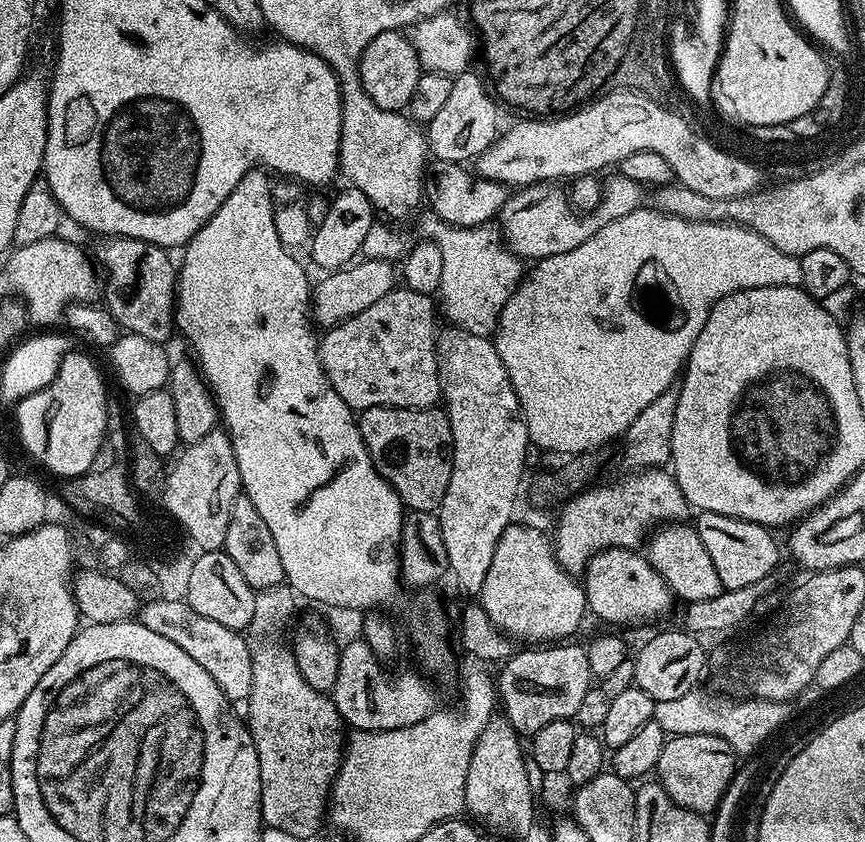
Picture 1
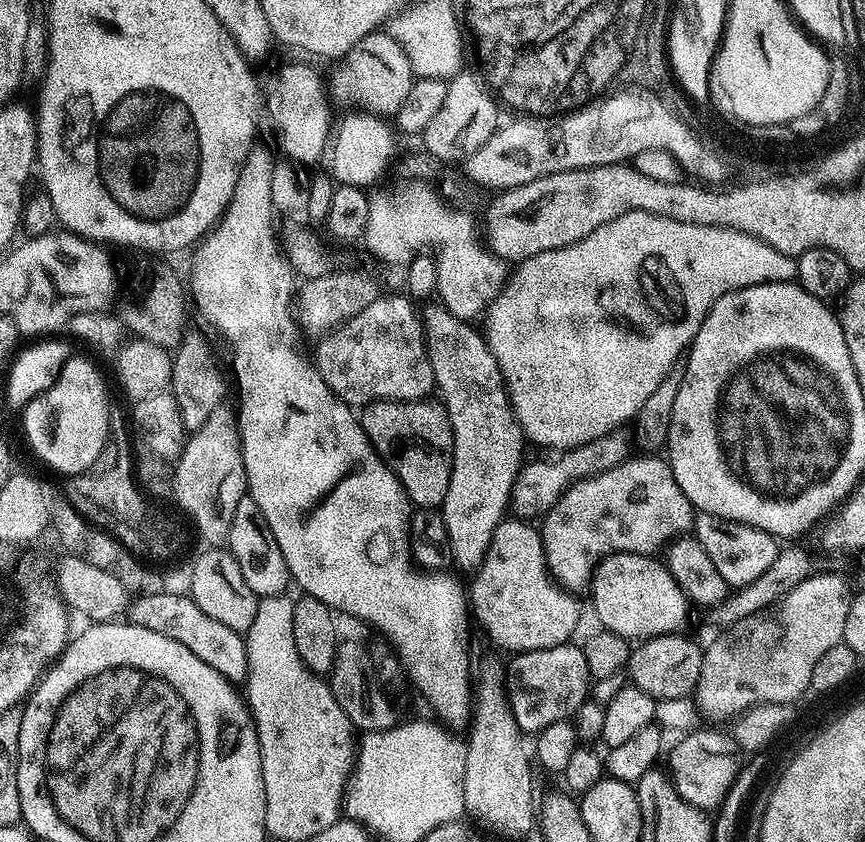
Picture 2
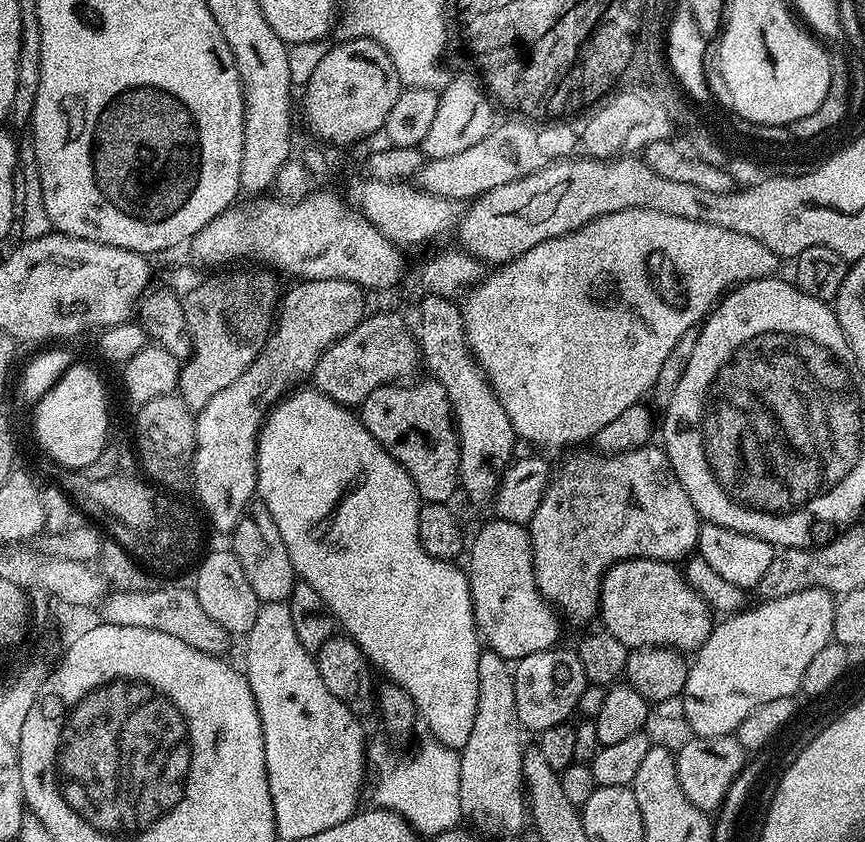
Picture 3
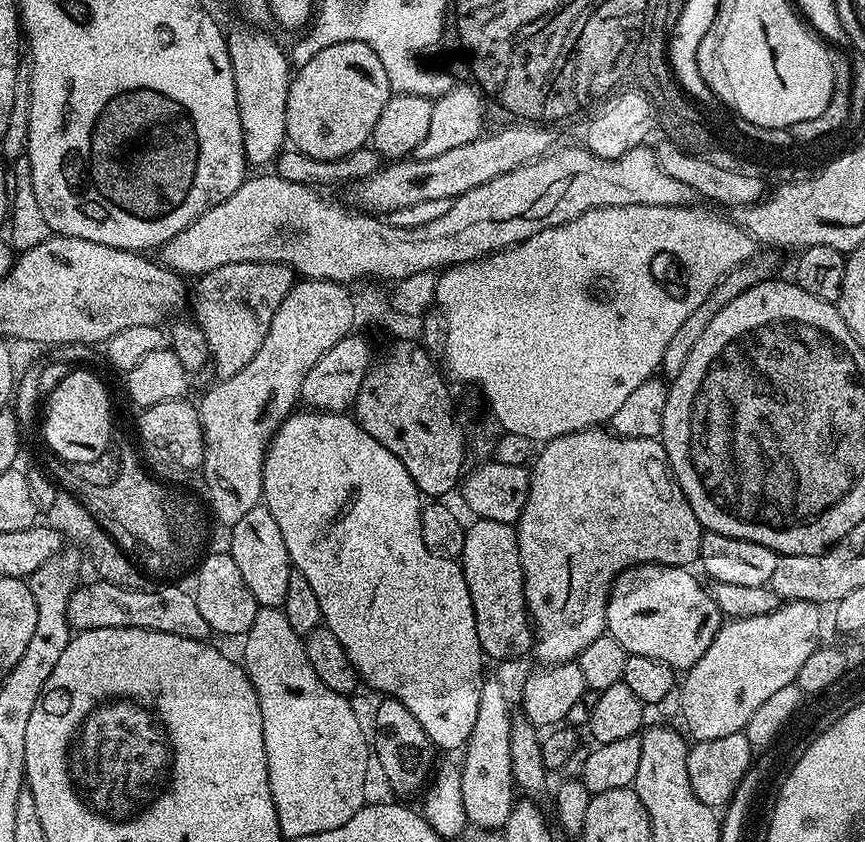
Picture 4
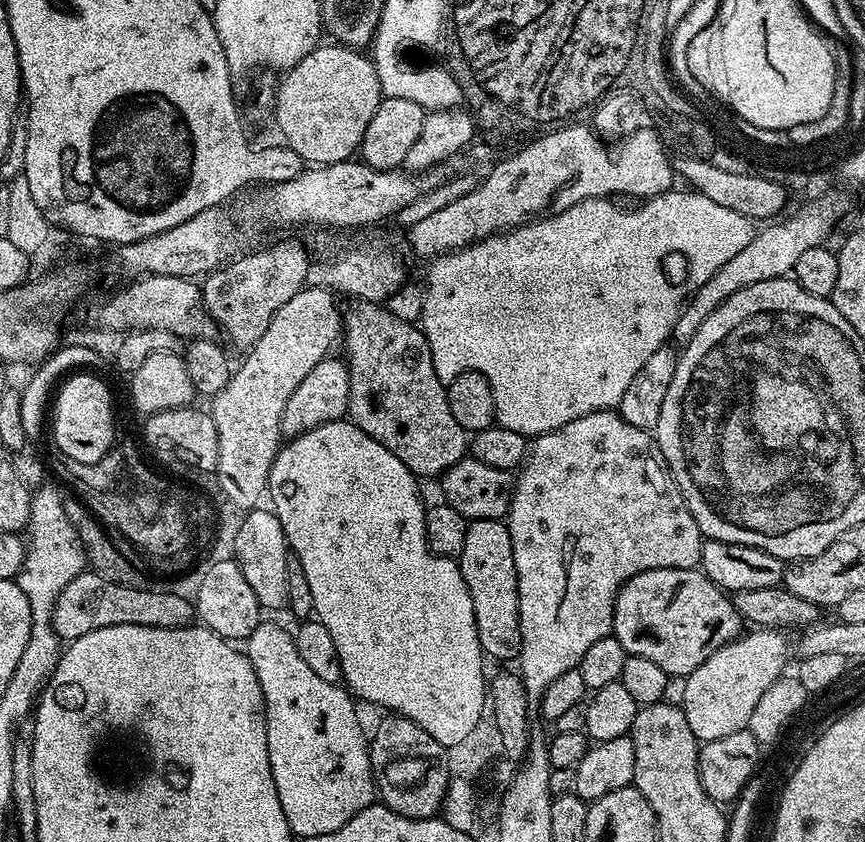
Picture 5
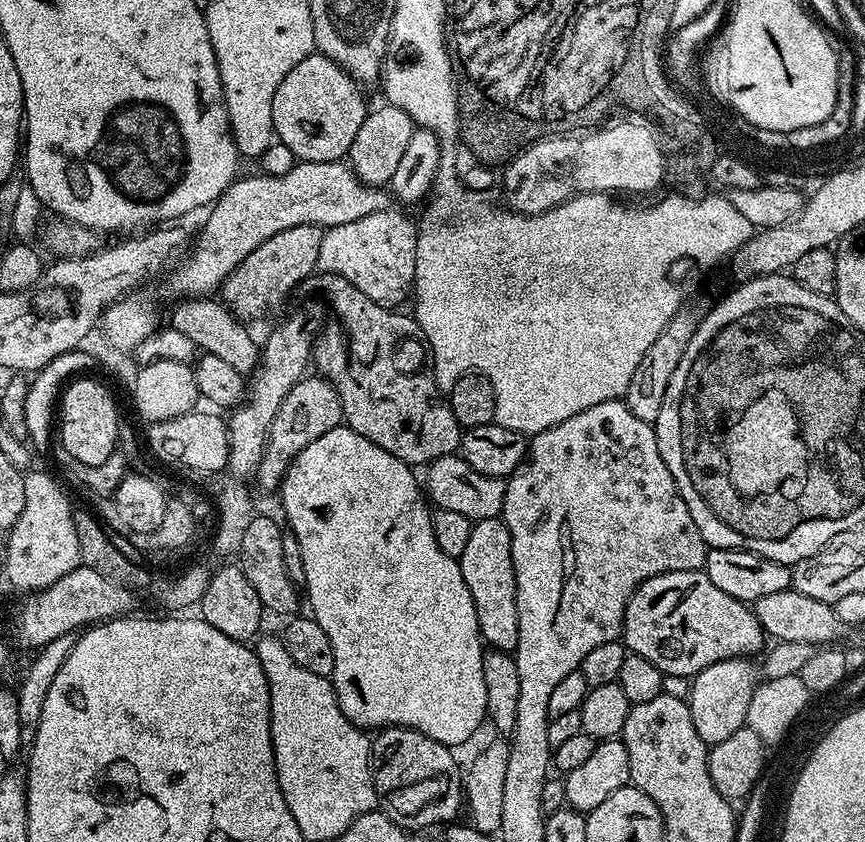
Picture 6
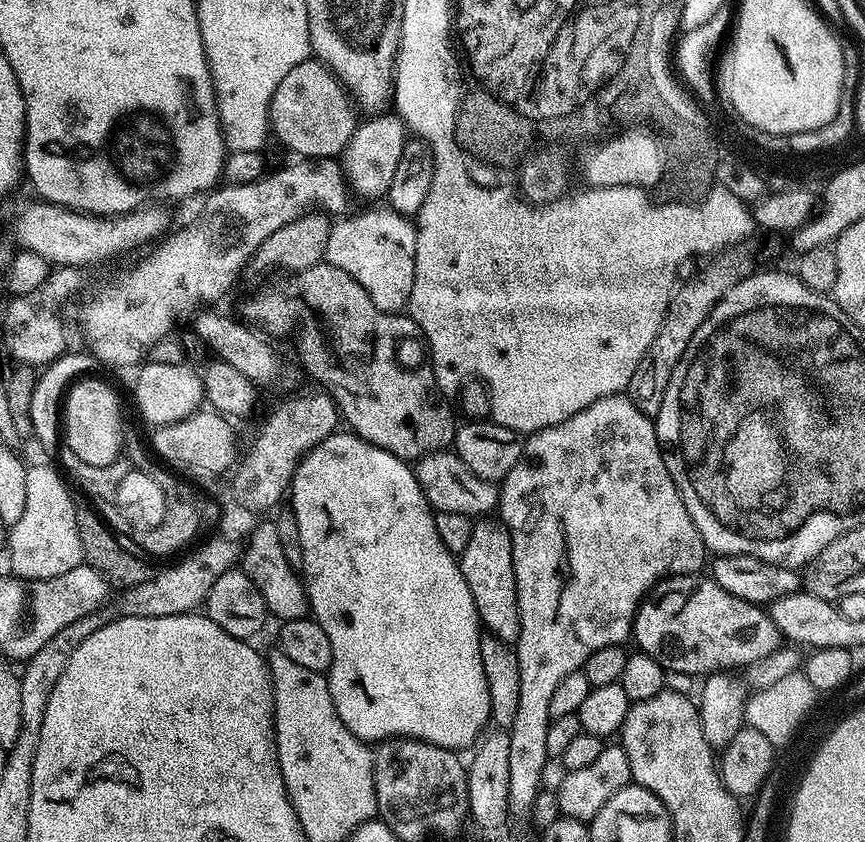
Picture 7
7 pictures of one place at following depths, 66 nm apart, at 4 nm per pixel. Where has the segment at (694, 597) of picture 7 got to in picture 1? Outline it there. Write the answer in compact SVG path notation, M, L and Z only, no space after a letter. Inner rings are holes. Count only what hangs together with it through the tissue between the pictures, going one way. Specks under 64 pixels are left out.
M605 548L603 552L596 553L582 573L582 587L584 597L588 600L587 611L591 615L593 612L600 620L614 624L646 622L649 618L656 618L660 614L666 613L674 603L674 597L668 588L668 583L652 568L647 555L630 548Z

